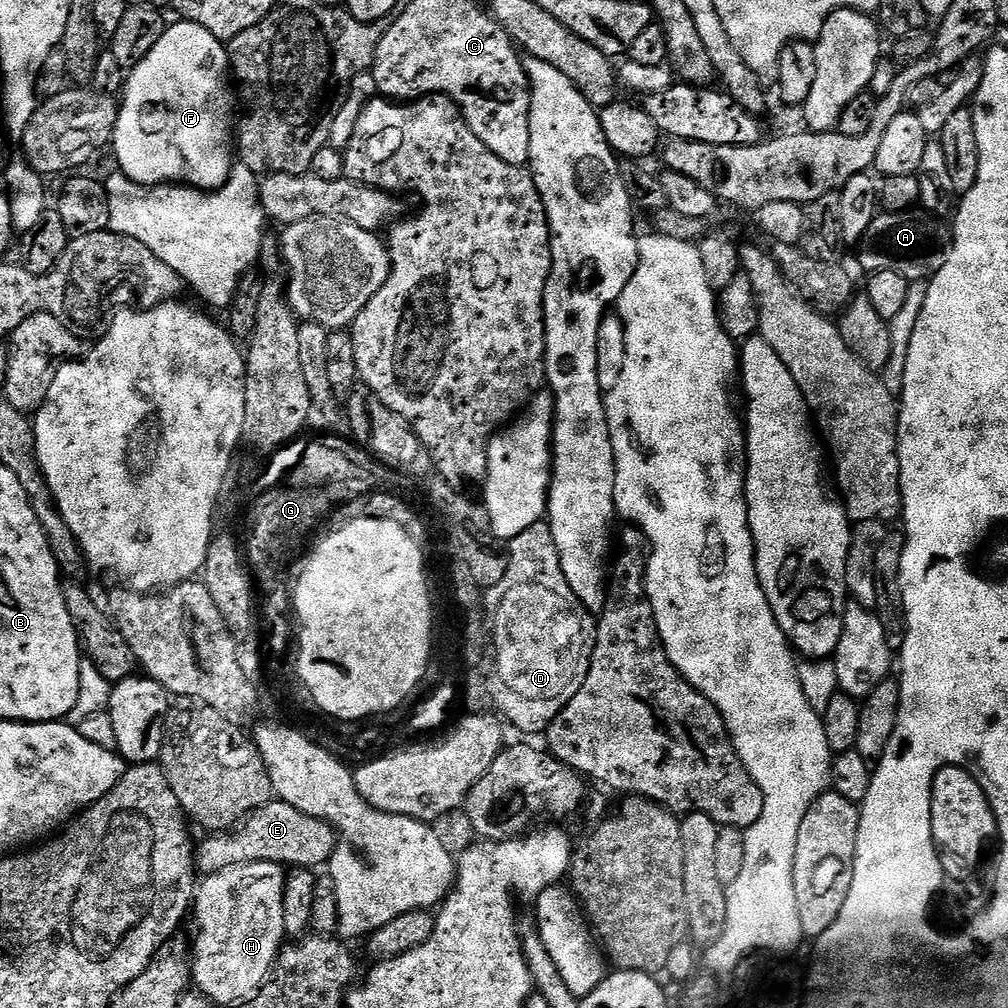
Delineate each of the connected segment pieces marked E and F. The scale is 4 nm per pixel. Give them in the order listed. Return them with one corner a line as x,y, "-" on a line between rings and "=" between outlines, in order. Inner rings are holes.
273,798
261,808
256,808
253,812
248,813
235,828
227,832
208,834
205,837
201,844
199,841
194,852
194,863
197,869
204,874
221,872
227,868
233,868
235,864
253,864
254,862
266,862
267,860
271,864
316,870
319,869
319,864
320,867
327,865
332,858
332,851
336,849
338,843
336,829
331,824
327,824
322,818
314,818
279,798
=
169,23
164,29
162,38
158,38
154,50
150,50
150,54
146,54
146,58
142,58
142,62
138,62
135,68
127,73
122,99
119,101
118,122
112,135
110,148
111,151
116,151
116,160
120,163
117,164
119,171
123,172
125,176
129,176
134,182
139,184
179,184
189,188
215,190
225,184
234,167
234,116
232,120
234,96
233,93
232,96
228,93
228,84
224,81
224,71
229,71
230,68
228,50
225,41
214,38
214,34
210,34
210,30
197,24
179,23

